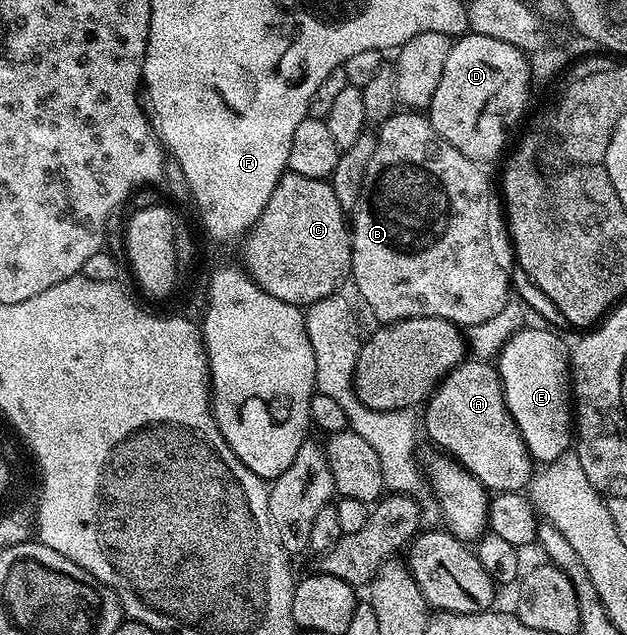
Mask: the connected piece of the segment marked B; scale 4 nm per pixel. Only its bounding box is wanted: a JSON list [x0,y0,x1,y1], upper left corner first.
[351,110,515,326]

